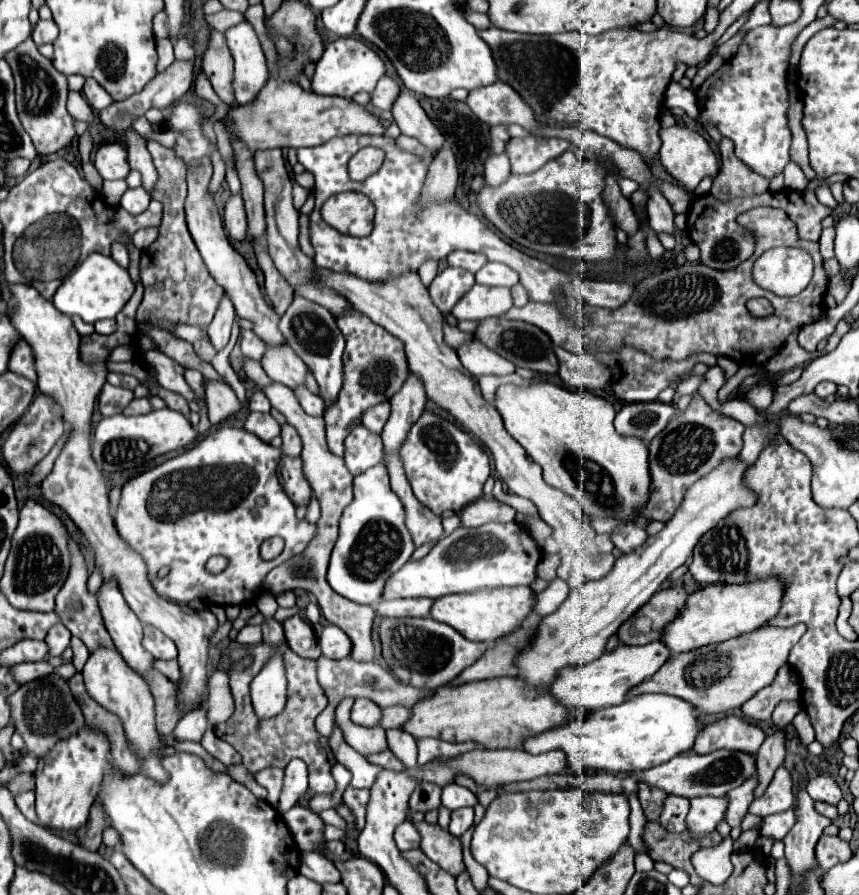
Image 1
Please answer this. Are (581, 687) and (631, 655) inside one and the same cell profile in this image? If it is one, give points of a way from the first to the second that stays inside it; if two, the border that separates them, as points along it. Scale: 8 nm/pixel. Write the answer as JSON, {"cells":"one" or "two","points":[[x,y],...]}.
{"cells":"one","points":[[624,674]]}

